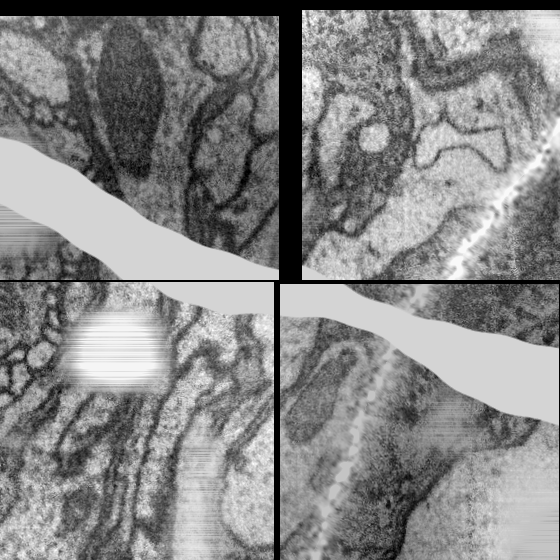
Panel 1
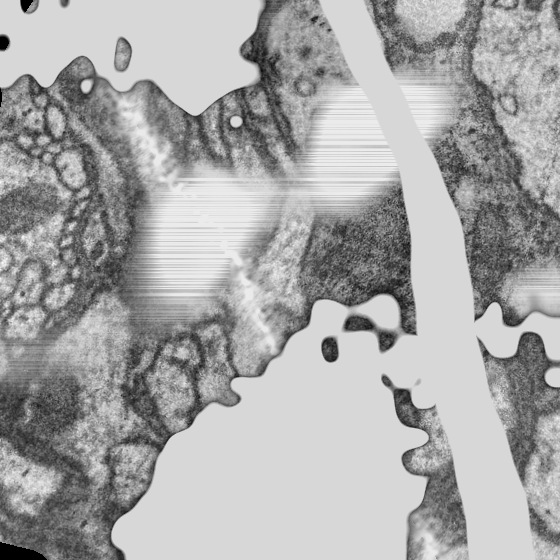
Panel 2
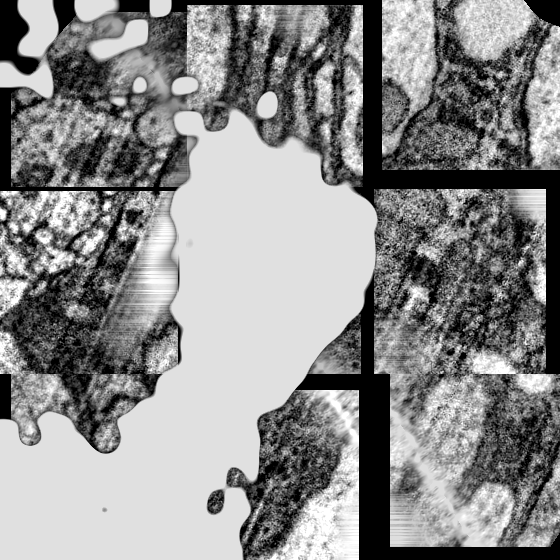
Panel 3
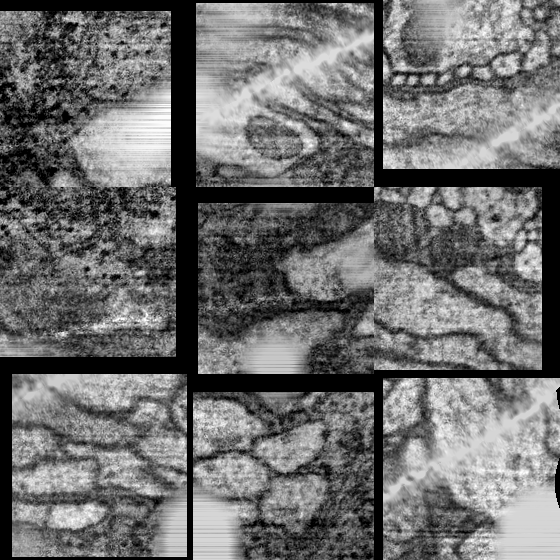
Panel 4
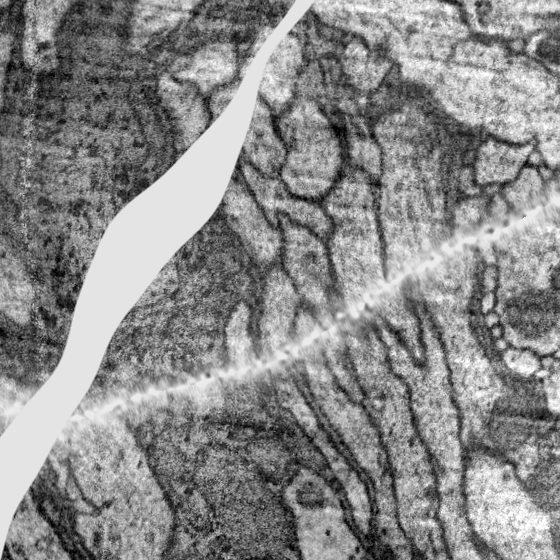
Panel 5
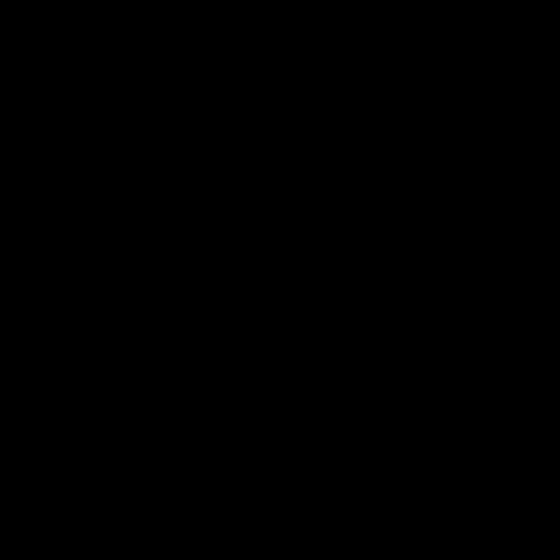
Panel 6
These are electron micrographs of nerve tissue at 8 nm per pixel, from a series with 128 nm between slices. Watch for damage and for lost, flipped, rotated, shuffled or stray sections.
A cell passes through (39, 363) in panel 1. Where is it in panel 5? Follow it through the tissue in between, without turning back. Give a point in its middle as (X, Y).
(525, 364)

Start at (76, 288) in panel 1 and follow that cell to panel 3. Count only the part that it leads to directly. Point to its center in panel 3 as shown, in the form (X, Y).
(138, 203)

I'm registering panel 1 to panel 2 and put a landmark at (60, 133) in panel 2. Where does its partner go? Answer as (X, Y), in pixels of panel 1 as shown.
(20, 391)

